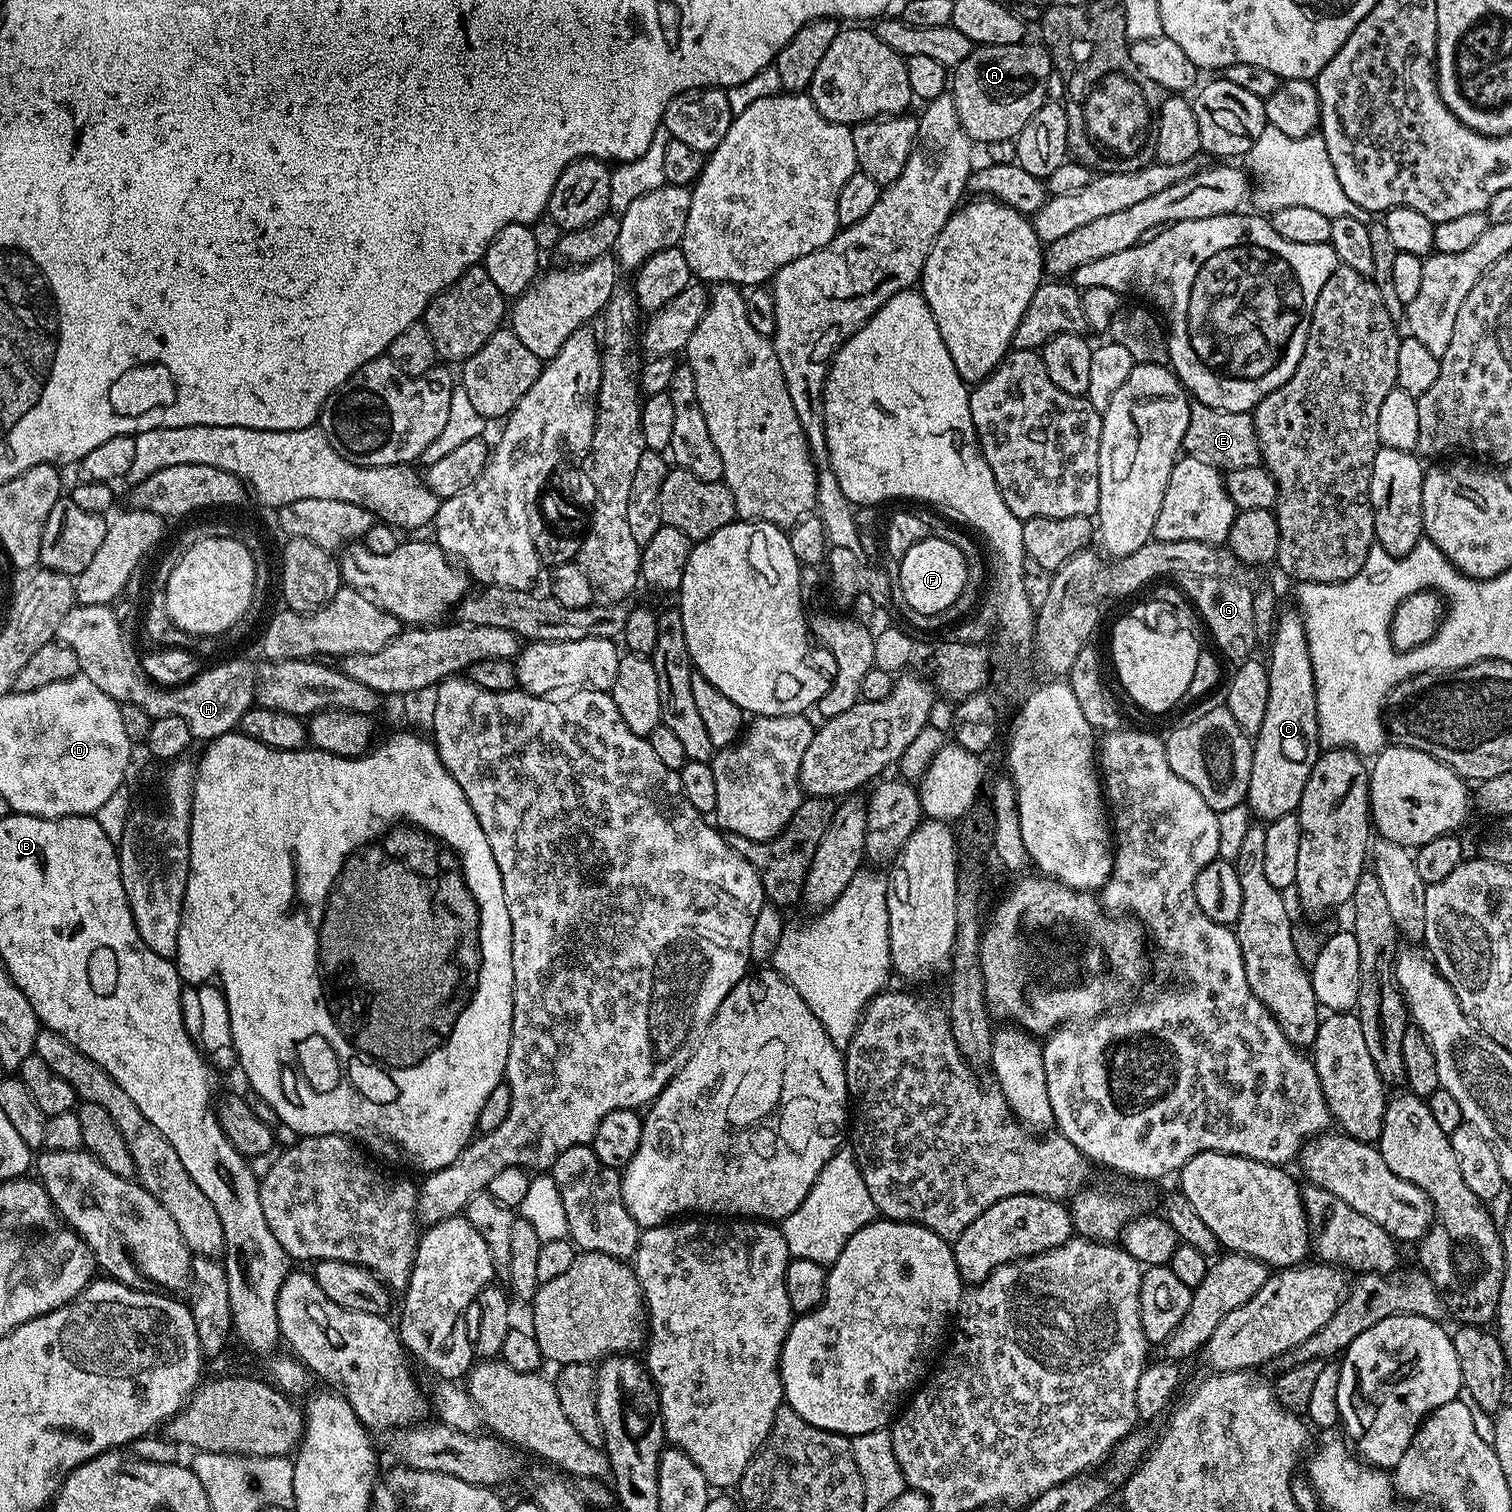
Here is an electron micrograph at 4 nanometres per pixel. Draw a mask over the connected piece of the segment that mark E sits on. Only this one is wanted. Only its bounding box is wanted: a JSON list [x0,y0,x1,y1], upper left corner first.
[1182,402,1260,473]

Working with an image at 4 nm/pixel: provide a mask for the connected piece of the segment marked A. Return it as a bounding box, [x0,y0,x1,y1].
[950,42,1054,146]

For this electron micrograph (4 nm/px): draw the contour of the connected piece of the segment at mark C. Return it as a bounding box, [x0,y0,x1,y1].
[1246,611,1321,822]

